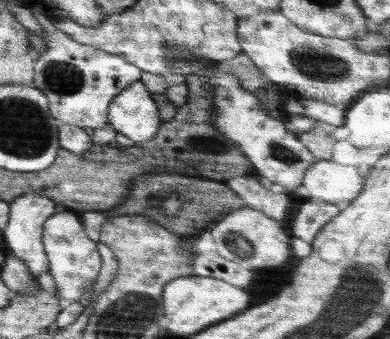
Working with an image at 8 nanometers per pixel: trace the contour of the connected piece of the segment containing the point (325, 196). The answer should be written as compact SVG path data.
M316 159L302 177L293 194L303 199L320 199L342 207L356 199L362 188L362 178L354 166L338 166L326 159Z

